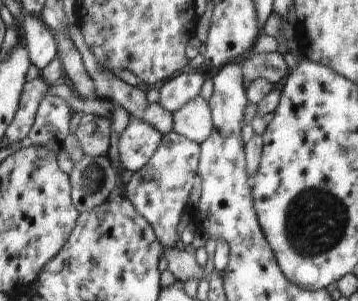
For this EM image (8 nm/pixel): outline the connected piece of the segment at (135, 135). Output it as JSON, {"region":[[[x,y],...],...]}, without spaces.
{"region":[[[131,117],[119,139],[119,157],[123,168],[140,171],[161,145],[161,139],[163,135],[154,126],[143,119]]]}

